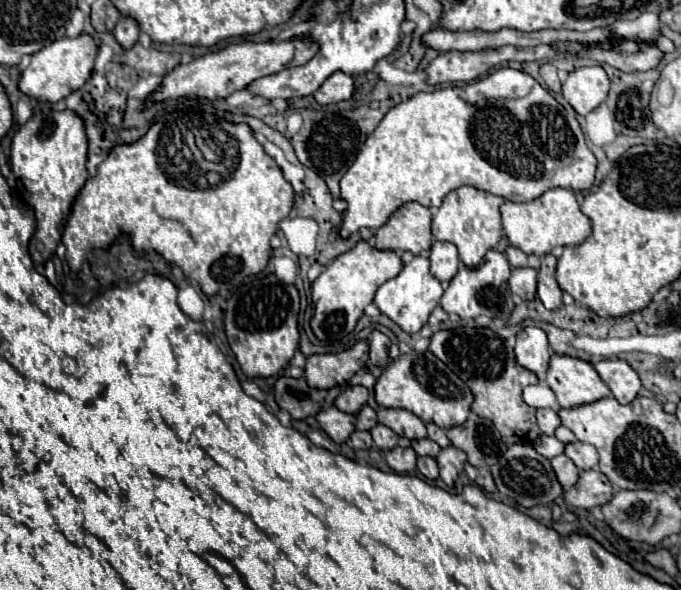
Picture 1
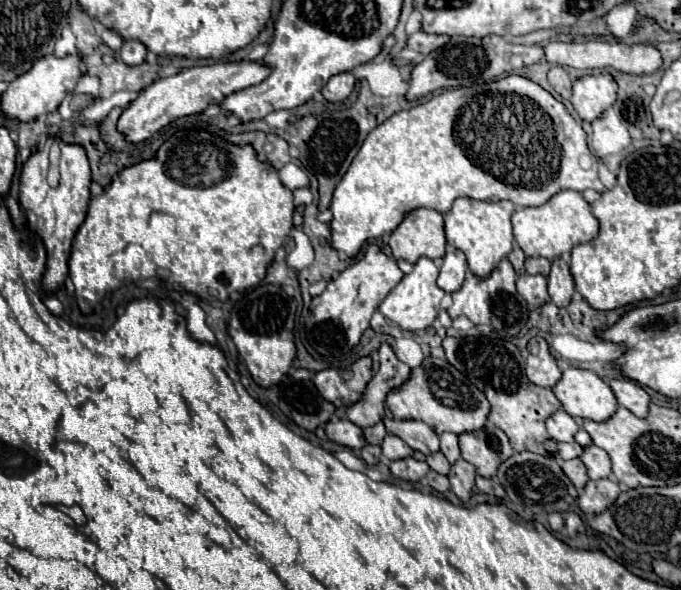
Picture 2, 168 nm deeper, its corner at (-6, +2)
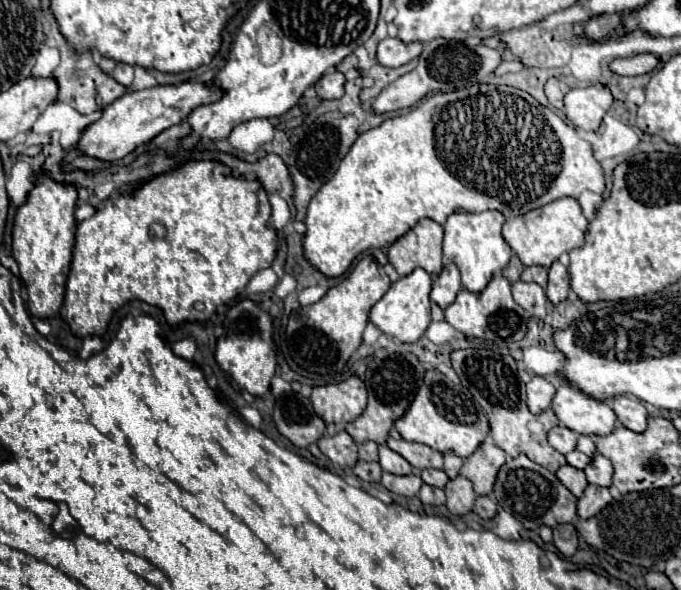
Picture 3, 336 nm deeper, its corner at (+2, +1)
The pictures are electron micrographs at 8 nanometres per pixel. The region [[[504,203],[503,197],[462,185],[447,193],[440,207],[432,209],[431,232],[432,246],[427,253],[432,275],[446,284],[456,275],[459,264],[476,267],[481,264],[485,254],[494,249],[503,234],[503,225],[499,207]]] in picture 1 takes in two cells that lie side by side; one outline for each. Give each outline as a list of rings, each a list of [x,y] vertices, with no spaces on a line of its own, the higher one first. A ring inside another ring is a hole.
[[[462,185],[447,193],[440,207],[432,209],[431,232],[438,241],[447,241],[457,248],[461,264],[476,267],[481,264],[485,254],[494,249],[503,234],[503,225],[499,207],[504,203],[503,197]]]
[[[433,238],[432,246],[430,246],[427,254],[432,275],[444,284],[449,283],[456,275],[459,264],[461,264],[455,245]]]

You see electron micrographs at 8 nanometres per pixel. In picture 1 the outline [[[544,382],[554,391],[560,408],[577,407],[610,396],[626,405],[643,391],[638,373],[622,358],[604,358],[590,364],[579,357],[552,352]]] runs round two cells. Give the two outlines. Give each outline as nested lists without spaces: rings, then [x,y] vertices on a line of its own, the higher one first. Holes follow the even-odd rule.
[[[556,352],[551,354],[544,382],[554,391],[560,408],[577,407],[612,396],[593,364]]]
[[[604,358],[597,360],[593,367],[620,404],[629,404],[642,393],[643,386],[640,377],[625,359]]]

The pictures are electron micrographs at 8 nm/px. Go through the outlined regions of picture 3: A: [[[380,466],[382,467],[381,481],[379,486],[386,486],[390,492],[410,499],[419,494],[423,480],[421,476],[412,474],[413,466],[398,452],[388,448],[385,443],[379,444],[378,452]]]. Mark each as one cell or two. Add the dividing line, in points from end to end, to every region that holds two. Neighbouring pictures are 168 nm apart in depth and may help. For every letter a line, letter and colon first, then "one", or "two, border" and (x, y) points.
A: two, border (383, 471), (399, 474), (411, 473)

